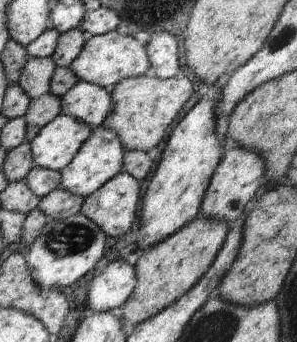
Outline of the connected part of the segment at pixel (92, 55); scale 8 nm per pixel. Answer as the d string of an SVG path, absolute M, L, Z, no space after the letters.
M113 30L106 34L91 36L83 45L82 52L71 62L70 68L80 80L110 89L123 78L147 75L150 61L146 51L145 45L139 43L133 36L124 36Z

